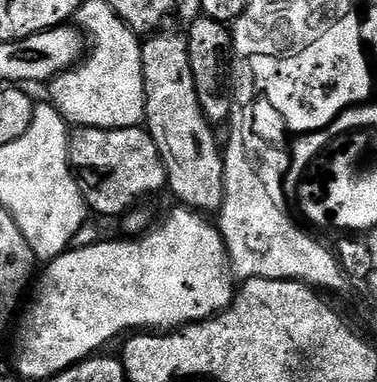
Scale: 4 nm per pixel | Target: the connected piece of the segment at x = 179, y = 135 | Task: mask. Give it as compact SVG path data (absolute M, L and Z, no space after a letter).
M162 29L146 38L141 45L141 60L143 61L143 81L145 82L145 122L144 126L147 128L150 137L155 141L155 149L159 149L159 157L165 166L165 177L167 180L168 194L173 194L177 198L176 202L180 206L198 213L213 213L220 212L221 203L225 200L225 176L227 168L225 163L221 160L221 151L217 148L217 139L213 136L215 131L214 124L210 123L205 118L204 113L201 111L199 105L199 95L195 93L195 77L191 77L191 61L189 60L189 45L184 34L176 35L175 32L169 31L170 29Z

